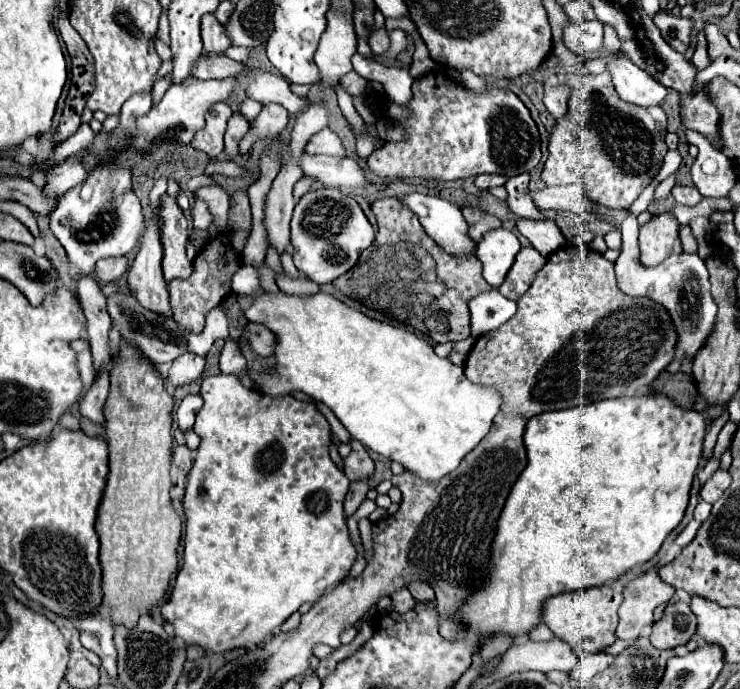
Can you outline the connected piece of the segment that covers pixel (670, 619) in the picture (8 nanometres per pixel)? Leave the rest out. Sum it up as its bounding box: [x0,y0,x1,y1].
[650,602,696,650]

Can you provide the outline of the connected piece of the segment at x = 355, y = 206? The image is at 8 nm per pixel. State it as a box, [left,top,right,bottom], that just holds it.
[292,188,374,284]

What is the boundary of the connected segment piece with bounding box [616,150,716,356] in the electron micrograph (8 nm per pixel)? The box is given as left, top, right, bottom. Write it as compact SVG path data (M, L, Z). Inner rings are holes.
M670 150L666 154L666 160L664 160L664 166L662 166L662 172L660 172L660 178L656 178L656 182L644 192L640 194L640 198L634 202L634 206L630 208L632 216L626 218L620 226L622 230L622 254L620 258L616 260L616 274L618 274L618 282L620 282L620 290L624 290L626 294L632 294L632 296L648 296L652 298L654 302L660 302L662 306L668 308L668 312L672 314L672 322L676 322L676 330L680 334L680 350L686 354L686 356L694 356L698 352L700 346L704 346L708 334L712 332L712 322L716 318L716 304L712 302L712 296L710 296L710 286L708 286L708 270L702 262L702 258L698 254L678 254L678 256L670 256L668 260L664 260L662 264L658 266L652 266L652 268L646 268L642 262L640 262L640 250L636 246L636 232L638 232L638 222L636 222L636 216L640 212L644 212L652 200L652 194L654 194L654 188L660 180L668 178L672 172L676 172L680 166L680 154L676 150Z

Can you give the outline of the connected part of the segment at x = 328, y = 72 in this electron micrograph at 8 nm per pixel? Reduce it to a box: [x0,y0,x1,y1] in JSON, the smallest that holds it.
[314,6,356,88]

